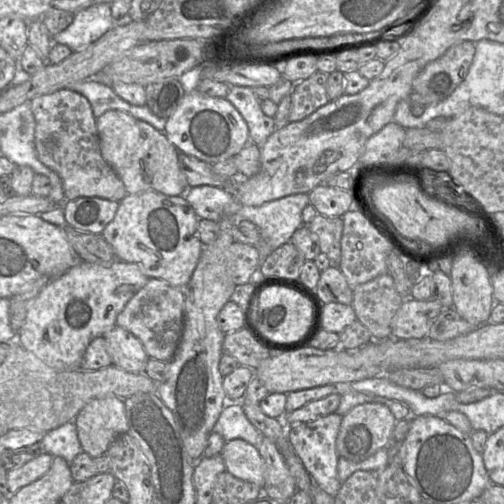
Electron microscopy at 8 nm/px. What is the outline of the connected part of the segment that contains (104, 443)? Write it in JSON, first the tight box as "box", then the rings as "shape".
{"box":[75,396,128,458],"shape":[[[115,396],[94,399],[75,417],[82,449],[92,458],[105,454],[118,436],[128,432],[124,400]]]}

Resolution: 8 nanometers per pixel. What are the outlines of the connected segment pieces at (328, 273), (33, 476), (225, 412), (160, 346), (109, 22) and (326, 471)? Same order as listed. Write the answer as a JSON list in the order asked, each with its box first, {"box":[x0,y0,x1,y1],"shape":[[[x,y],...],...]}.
[{"box":[315,265,353,305],"shape":[[[331,265],[321,271],[315,292],[321,303],[352,305],[353,290],[337,265]]]},{"box":[7,452,53,494],"shape":[[[47,452],[40,453],[23,466],[7,472],[9,494],[15,494],[22,487],[44,476],[50,469],[53,456]]]},{"box":[212,401,264,449],"shape":[[[227,401],[212,432],[220,434],[225,442],[233,439],[241,439],[257,449],[264,438],[247,419],[239,402]]]},{"box":[116,278,184,362],"shape":[[[149,278],[117,315],[116,325],[138,338],[149,358],[169,362],[175,355],[183,331],[184,294],[164,280]]]},{"box":[53,3,114,52],"shape":[[[98,3],[74,13],[74,20],[63,31],[53,36],[54,43],[67,45],[73,52],[81,51],[113,27],[114,18],[109,3]]]},{"box":[287,413,342,497],"shape":[[[333,413],[320,417],[315,421],[287,425],[287,440],[311,476],[314,484],[333,497],[338,494],[342,486],[337,475],[339,456],[336,450],[336,439],[342,417],[337,413]]]}]

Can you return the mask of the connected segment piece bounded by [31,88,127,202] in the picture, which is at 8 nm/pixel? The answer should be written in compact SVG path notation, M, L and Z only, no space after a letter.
M62 88L33 98L31 109L36 122L36 155L61 178L65 200L99 197L119 202L127 195L122 180L101 154L97 118L84 95Z

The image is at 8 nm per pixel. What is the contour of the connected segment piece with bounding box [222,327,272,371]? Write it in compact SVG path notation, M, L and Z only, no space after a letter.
M243 327L224 335L222 351L235 358L239 365L247 366L253 371L272 354Z

